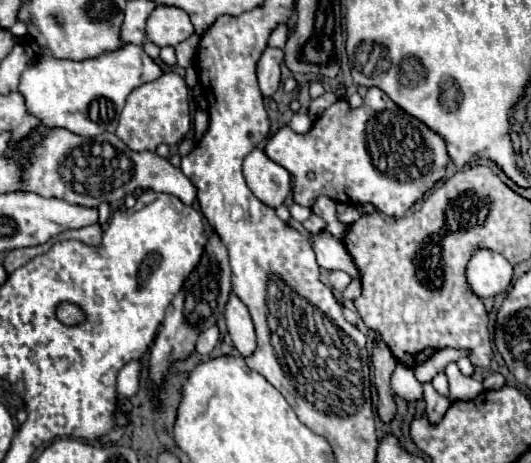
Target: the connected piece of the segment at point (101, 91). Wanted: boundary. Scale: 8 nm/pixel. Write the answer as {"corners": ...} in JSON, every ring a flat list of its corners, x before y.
{"corners":[[126,44,116,52,82,62,38,56,26,66,18,90,24,96,28,110,42,122,42,126,66,128,74,134,92,138,114,132,130,92,162,74,162,68,142,50,142,46]]}

